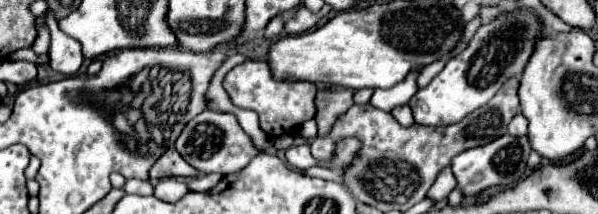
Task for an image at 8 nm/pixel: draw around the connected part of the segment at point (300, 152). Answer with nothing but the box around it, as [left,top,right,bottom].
[286,145,316,169]

